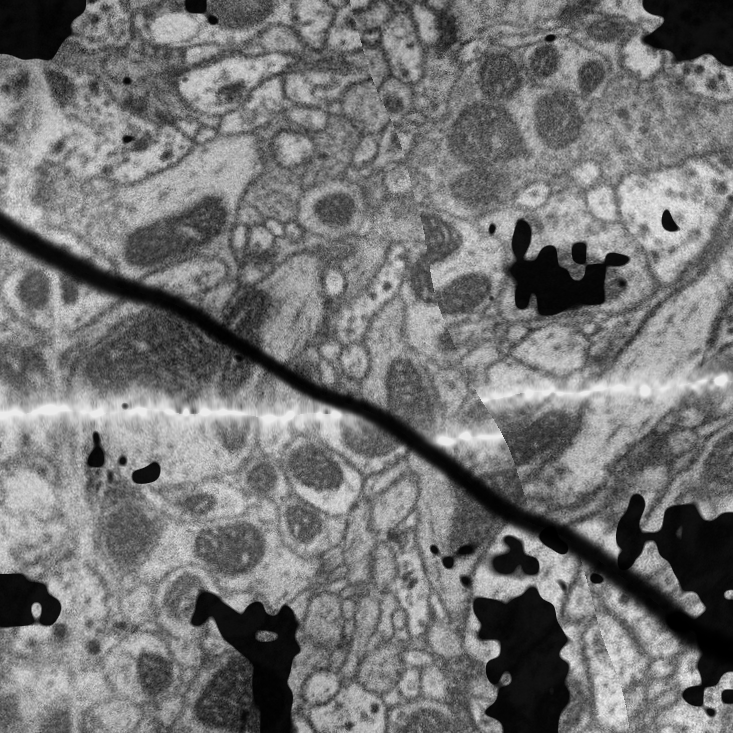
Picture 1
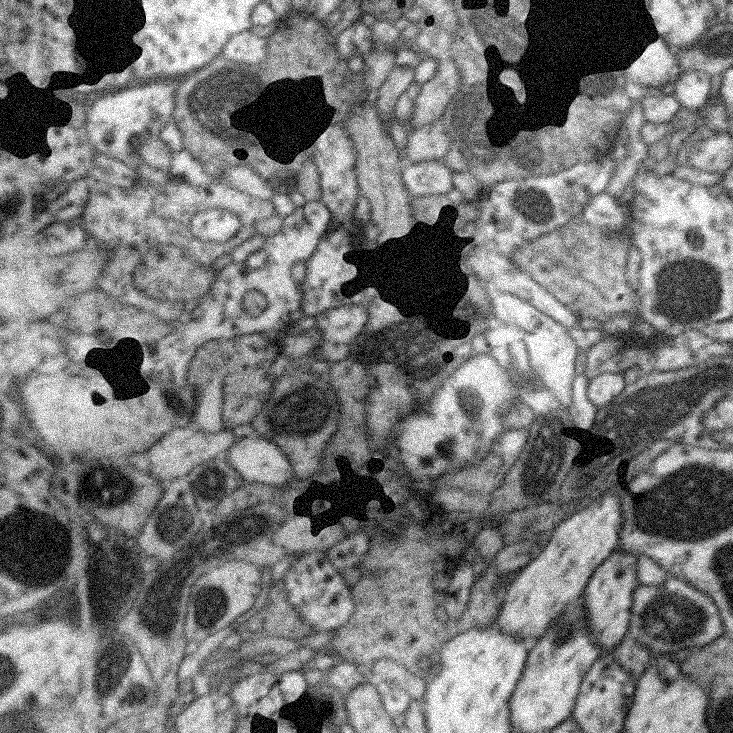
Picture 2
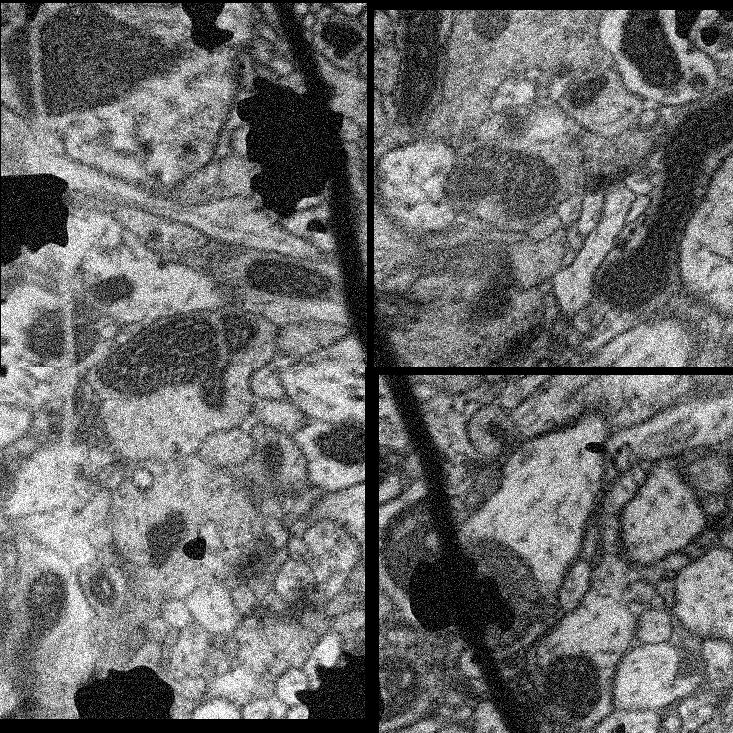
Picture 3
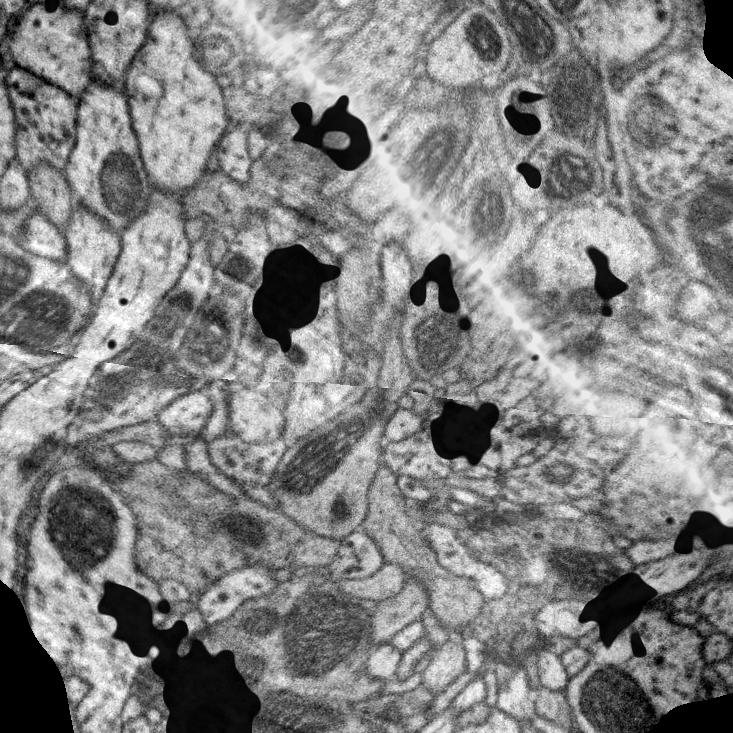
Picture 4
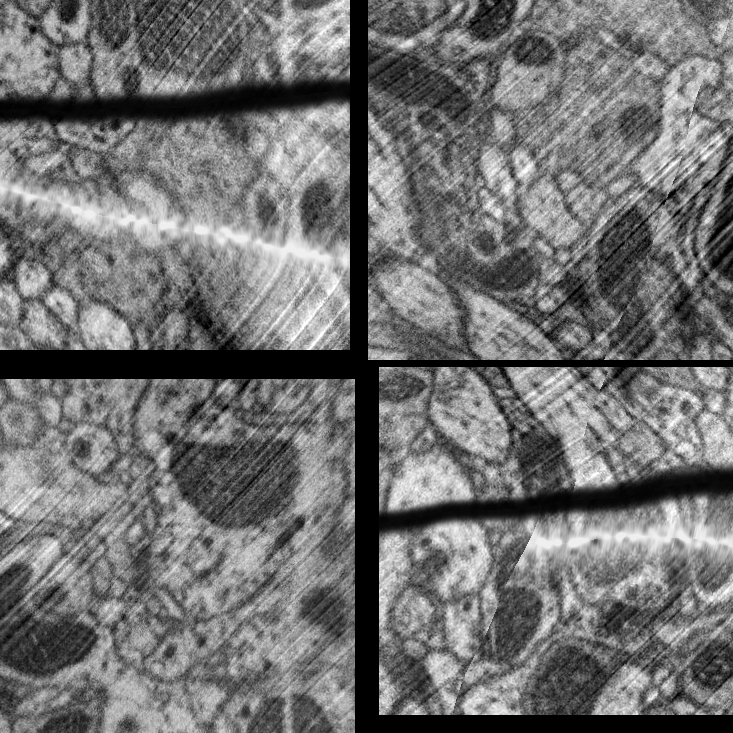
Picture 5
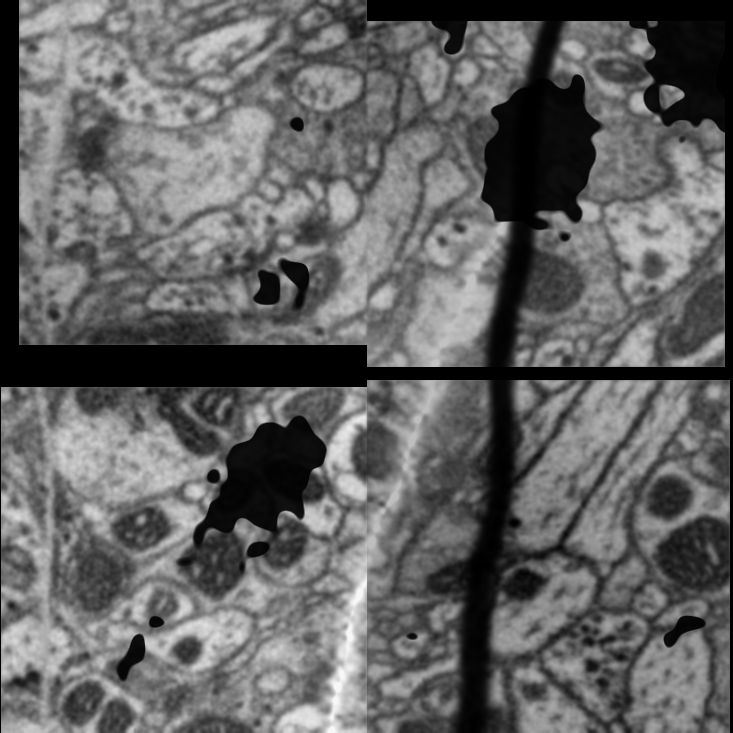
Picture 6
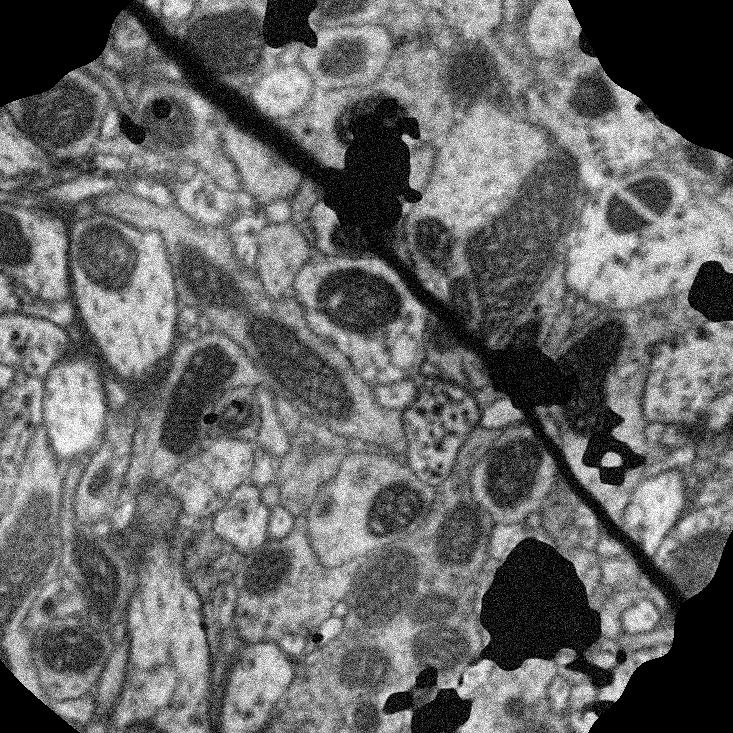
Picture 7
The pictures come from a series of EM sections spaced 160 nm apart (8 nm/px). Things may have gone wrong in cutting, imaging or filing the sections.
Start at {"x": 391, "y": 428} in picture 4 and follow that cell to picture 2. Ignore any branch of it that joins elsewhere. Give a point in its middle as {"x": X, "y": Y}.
{"x": 341, "y": 326}

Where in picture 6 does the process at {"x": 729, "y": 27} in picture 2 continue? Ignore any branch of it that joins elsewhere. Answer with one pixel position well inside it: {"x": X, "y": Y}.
{"x": 612, "y": 73}

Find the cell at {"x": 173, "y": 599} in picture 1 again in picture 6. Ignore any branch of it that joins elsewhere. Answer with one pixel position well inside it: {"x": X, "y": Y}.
{"x": 157, "y": 604}

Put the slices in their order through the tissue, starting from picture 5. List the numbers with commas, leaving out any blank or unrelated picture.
5, 3, 7, 1, 6, 4, 2

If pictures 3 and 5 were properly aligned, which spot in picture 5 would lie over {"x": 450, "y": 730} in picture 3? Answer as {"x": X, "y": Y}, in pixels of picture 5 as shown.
{"x": 677, "y": 709}

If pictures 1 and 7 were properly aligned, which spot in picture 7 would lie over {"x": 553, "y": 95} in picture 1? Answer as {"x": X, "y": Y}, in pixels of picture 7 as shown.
{"x": 388, "y": 681}

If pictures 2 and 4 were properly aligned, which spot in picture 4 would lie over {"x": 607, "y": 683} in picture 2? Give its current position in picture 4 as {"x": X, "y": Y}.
{"x": 52, "y": 118}

